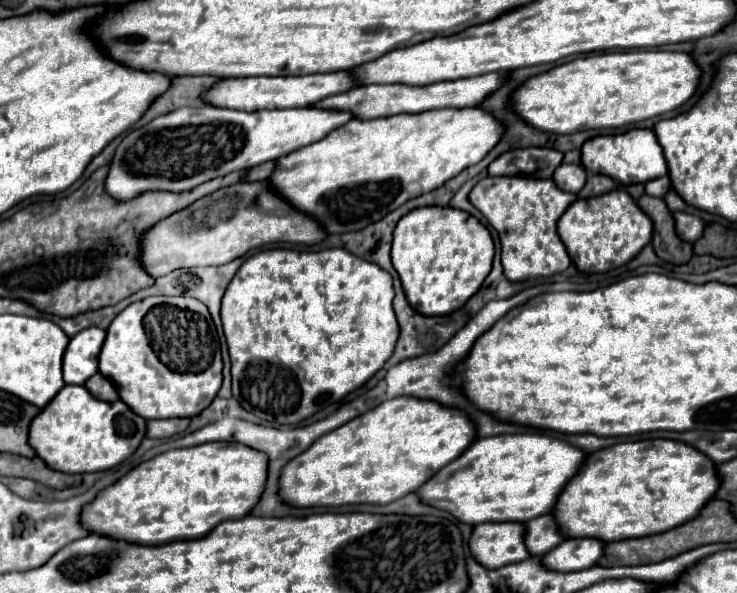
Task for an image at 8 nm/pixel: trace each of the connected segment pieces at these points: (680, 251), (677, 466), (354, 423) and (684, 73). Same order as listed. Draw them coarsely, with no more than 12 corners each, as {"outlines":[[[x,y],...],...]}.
{"outlines":[[[643,194],[639,208],[653,220],[653,248],[661,260],[685,264],[693,246],[679,240],[671,210]],[[665,438],[587,456],[553,510],[569,538],[667,532],[717,466]],[[397,396],[281,472],[293,506],[389,504],[459,458],[459,408]],[[605,52],[529,78],[513,110],[555,134],[683,106],[685,52]]]}

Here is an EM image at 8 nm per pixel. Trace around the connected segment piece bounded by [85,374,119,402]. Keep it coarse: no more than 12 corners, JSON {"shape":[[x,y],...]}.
{"shape":[[101,374],[91,376],[85,388],[99,400],[117,402],[111,382]]}

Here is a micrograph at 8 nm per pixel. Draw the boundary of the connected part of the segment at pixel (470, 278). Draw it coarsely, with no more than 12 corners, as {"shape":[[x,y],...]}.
{"shape":[[451,206],[411,210],[393,268],[425,316],[463,308],[491,232]]}

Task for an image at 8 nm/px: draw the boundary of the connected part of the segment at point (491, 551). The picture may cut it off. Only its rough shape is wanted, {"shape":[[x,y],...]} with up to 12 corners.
{"shape":[[477,524],[469,548],[489,568],[529,556],[525,524]]}

